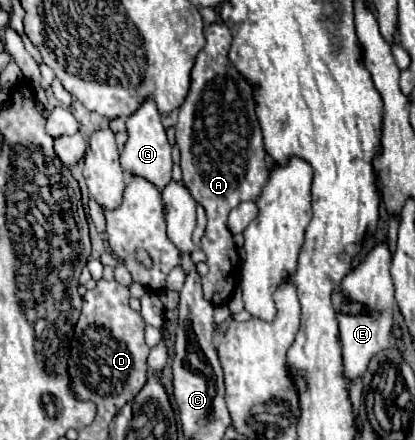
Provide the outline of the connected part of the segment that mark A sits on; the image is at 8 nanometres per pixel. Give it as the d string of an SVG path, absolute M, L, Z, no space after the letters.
M220 22L206 26L204 32L206 46L196 58L190 92L180 106L176 142L182 154L182 184L190 190L190 196L196 200L196 204L204 206L208 218L200 244L208 256L206 264L210 268L202 278L204 298L214 306L222 306L230 302L236 290L242 264L232 240L232 232L226 226L228 214L240 202L258 198L258 194L262 194L262 186L266 186L270 172L266 166L262 132L254 114L252 86L236 72L236 68L228 60L232 34Z

